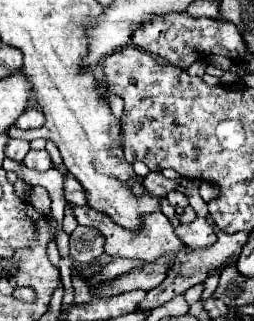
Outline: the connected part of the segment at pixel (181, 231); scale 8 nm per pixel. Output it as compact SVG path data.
M196 218L190 224L178 224L174 228L176 236L188 246L188 248L206 248L214 244L214 228L204 220L204 218Z

